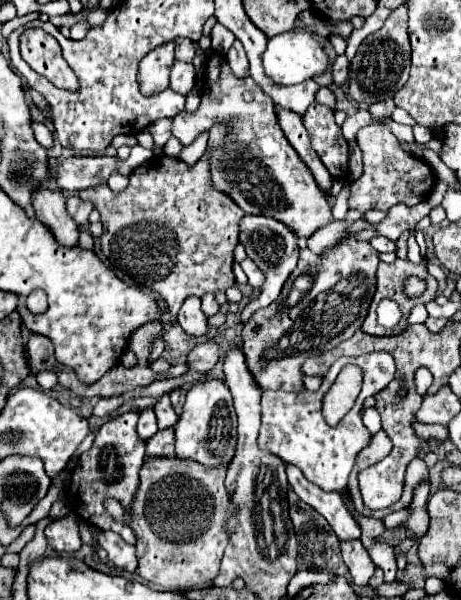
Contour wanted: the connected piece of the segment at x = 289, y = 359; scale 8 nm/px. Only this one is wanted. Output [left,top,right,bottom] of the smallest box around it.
[242,234,378,390]

